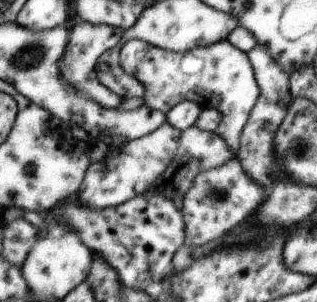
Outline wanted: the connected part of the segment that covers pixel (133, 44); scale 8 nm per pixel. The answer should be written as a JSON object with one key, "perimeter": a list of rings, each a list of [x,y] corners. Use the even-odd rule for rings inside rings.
{"perimeter":[[[134,38],[124,42],[118,54],[120,70],[140,82],[144,90],[144,106],[150,110],[168,114],[180,102],[192,102],[200,110],[216,110],[220,120],[214,132],[226,142],[226,146],[230,146],[234,156],[242,144],[242,132],[250,120],[250,110],[260,94],[248,60],[250,58],[242,50],[236,50],[226,40],[204,48],[194,48],[194,52],[172,54],[152,46],[148,40]]]}

